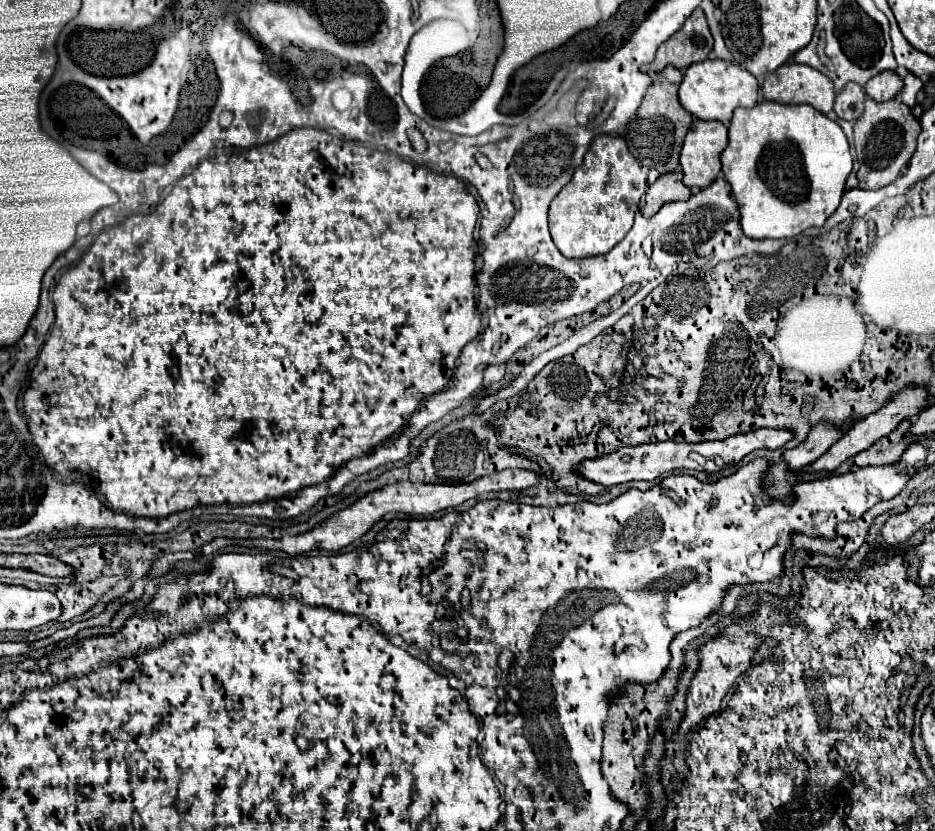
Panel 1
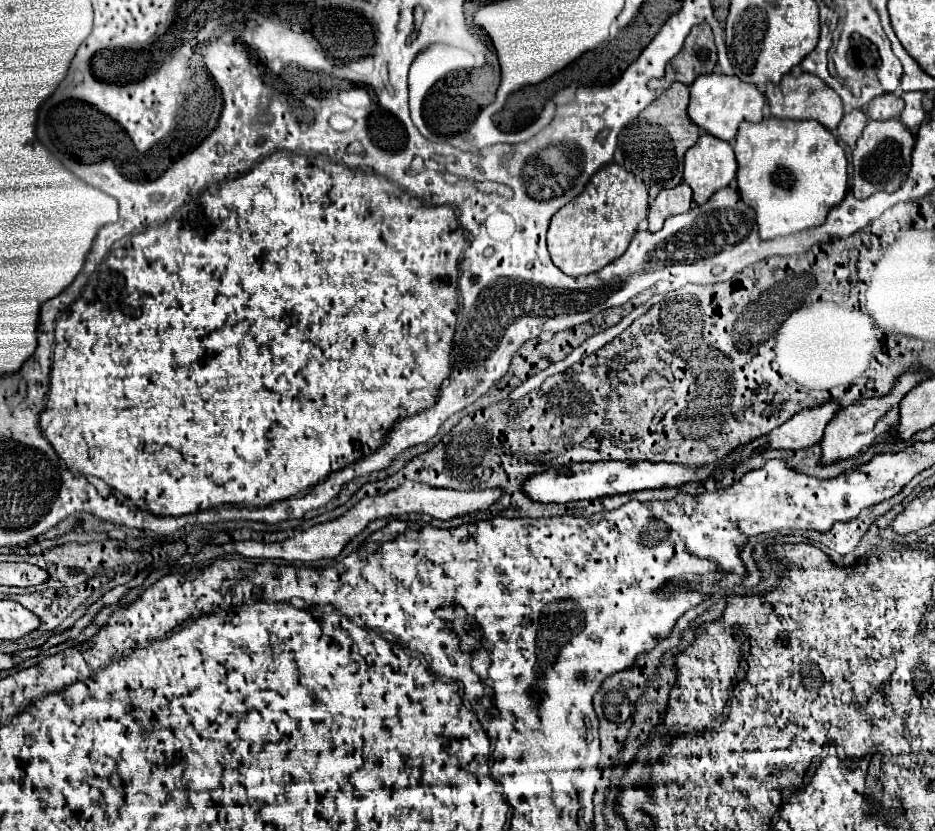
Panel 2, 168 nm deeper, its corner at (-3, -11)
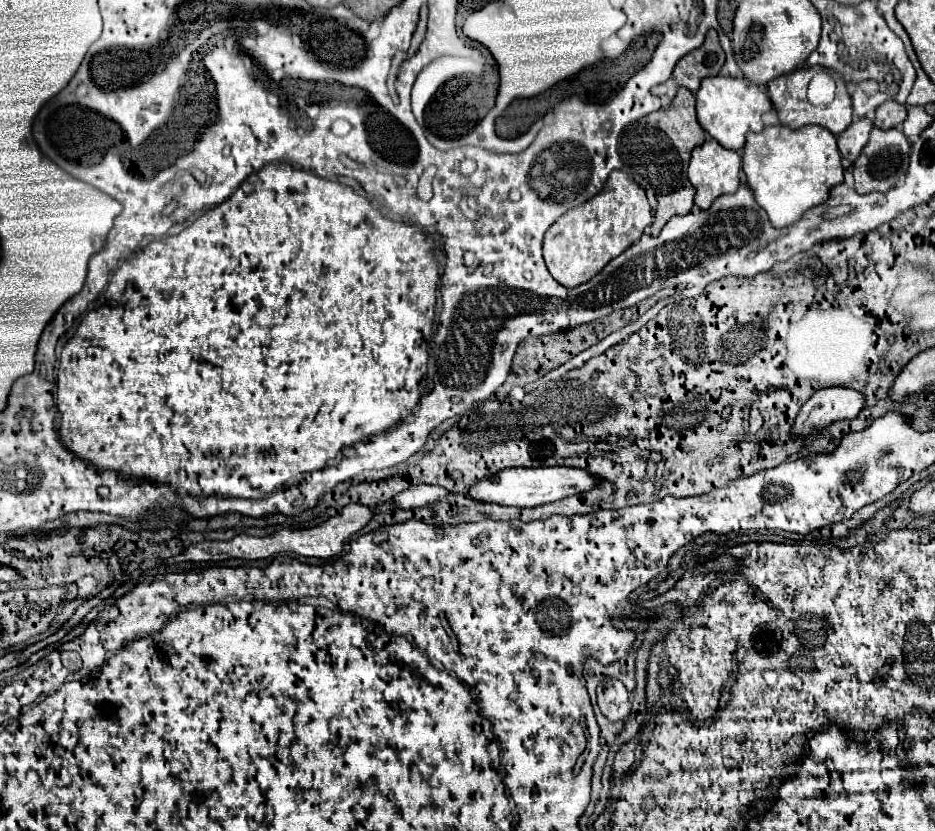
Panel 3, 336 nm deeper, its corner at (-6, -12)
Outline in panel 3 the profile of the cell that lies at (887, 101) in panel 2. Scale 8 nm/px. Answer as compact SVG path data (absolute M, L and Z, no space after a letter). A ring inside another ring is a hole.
M887 101L877 109L875 127L877 129L893 129L899 127L907 119L907 109L895 101Z

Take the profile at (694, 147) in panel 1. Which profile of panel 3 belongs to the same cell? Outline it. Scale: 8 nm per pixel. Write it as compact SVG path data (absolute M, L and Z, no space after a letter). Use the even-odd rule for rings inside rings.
M715 139L693 149L687 175L697 191L695 205L699 209L709 209L719 195L735 193L739 187L739 173L739 153L721 147Z

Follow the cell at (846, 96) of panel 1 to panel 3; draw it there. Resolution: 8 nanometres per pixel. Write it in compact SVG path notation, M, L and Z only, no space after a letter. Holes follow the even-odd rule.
M867 117L851 123L851 125L837 137L837 145L839 145L841 155L853 163L853 161L859 157L859 153L863 151L863 147L867 145L871 129L873 129L873 123L871 123Z

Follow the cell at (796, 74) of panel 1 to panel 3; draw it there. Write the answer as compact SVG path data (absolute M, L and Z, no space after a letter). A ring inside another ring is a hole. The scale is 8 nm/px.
M801 67L789 75L781 75L773 81L767 83L767 93L769 93L769 99L773 101L773 107L781 119L781 125L785 127L791 127L791 129L801 129L805 125L821 125L825 129L829 129L833 135L839 135L841 131L845 131L851 121L853 121L853 103L851 103L851 95L847 91L847 85L845 85L845 79L839 75L839 73L831 73L833 79L837 81L837 93L835 93L835 99L833 103L829 105L811 105L807 101L807 85L811 81L811 77L819 71L819 67Z

